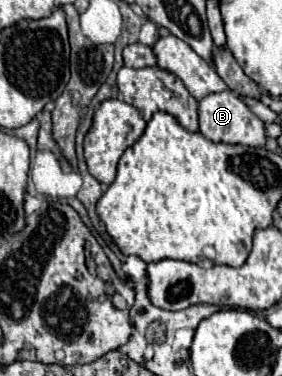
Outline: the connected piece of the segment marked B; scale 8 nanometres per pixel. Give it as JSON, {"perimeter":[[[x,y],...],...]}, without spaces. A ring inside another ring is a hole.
{"perimeter":[[[220,91],[220,93],[206,95],[198,105],[198,121],[200,121],[200,133],[210,141],[248,145],[248,147],[264,147],[266,143],[264,123],[232,91]]]}

